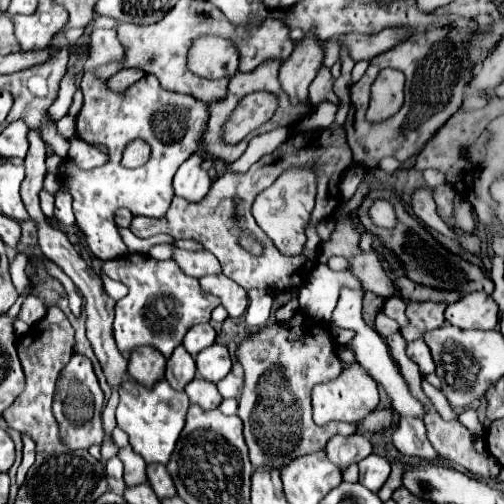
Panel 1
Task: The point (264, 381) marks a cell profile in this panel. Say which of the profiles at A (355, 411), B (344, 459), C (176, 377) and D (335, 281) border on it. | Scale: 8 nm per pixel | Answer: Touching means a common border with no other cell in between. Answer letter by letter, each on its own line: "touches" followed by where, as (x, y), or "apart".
A: touches (332, 421)
B: touches (344, 436)
C: apart
D: touches (314, 317)

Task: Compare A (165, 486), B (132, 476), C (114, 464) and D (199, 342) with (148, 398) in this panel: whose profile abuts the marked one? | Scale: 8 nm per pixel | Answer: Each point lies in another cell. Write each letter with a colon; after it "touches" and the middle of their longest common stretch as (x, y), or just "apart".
A: touches (157, 462)
B: touches (137, 453)
C: apart
D: apart

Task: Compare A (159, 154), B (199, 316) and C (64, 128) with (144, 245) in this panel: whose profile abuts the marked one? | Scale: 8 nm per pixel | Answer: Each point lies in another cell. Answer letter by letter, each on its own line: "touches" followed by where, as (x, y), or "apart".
A: touches (123, 240)
B: touches (139, 253)
C: apart

